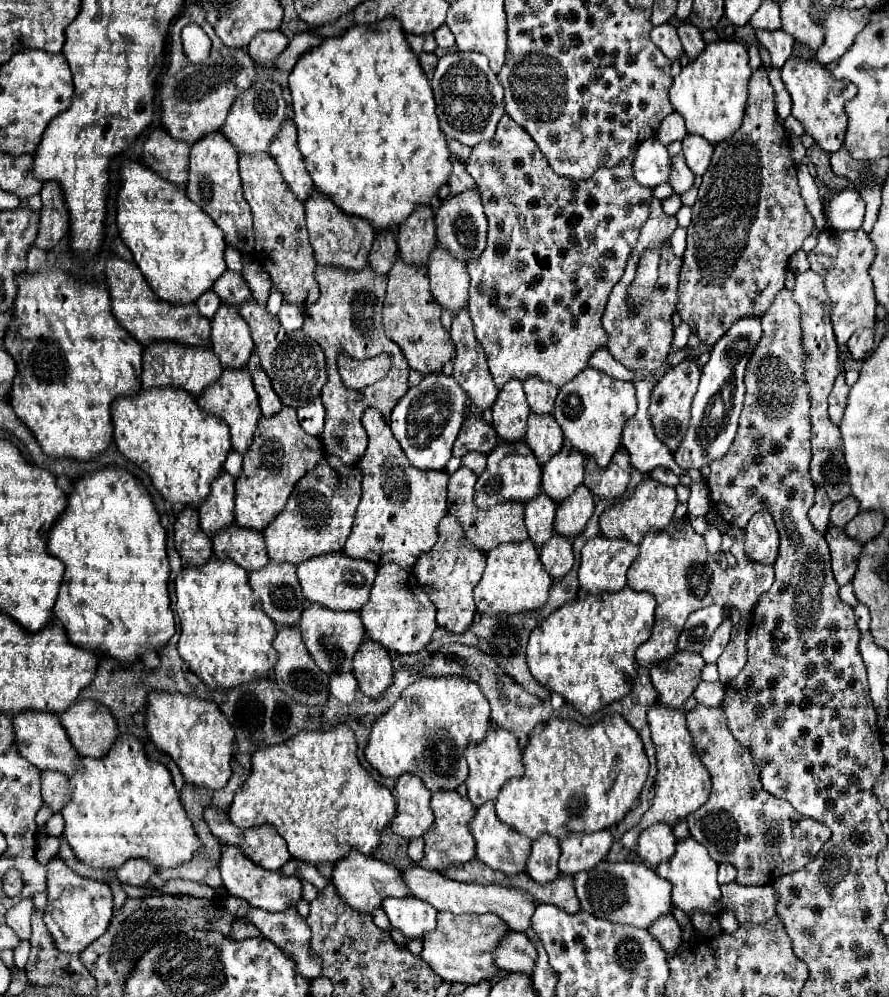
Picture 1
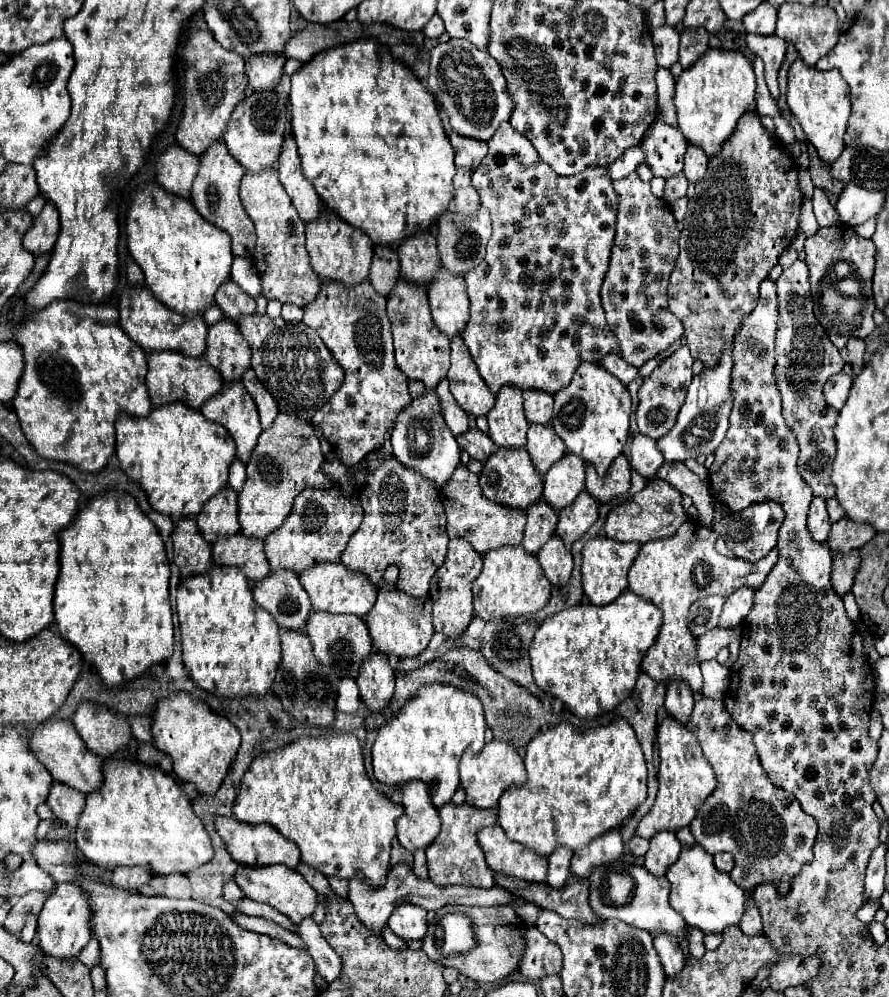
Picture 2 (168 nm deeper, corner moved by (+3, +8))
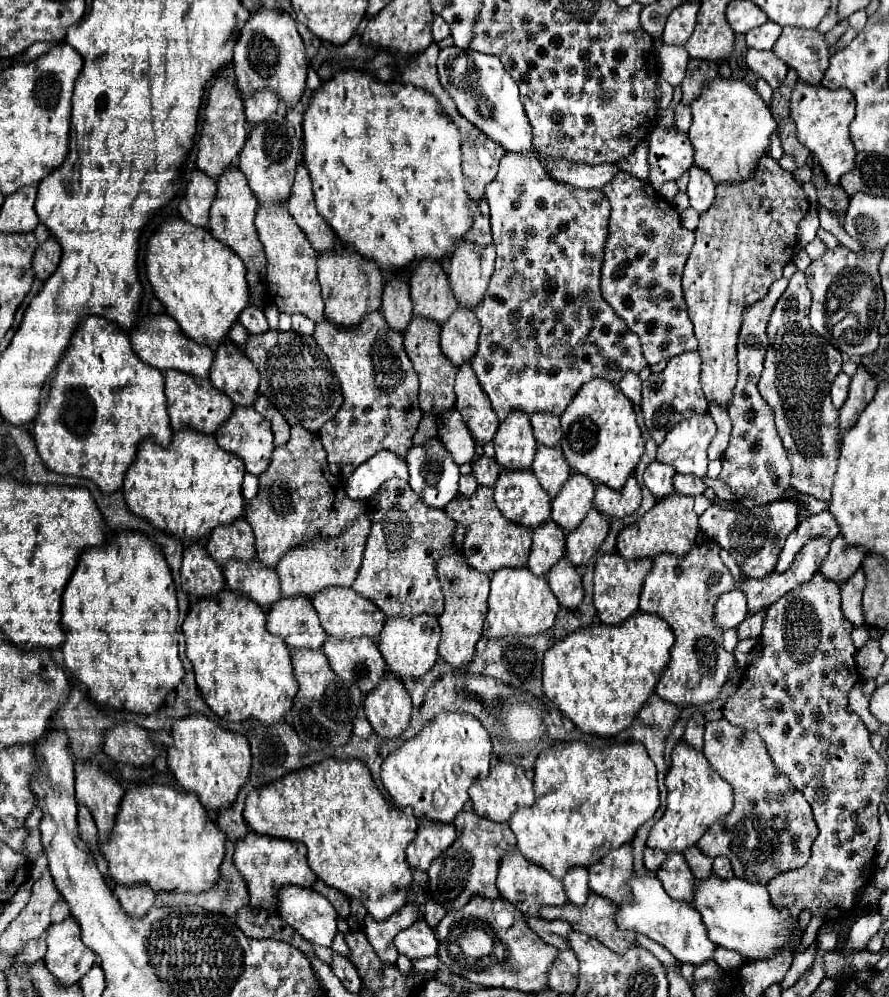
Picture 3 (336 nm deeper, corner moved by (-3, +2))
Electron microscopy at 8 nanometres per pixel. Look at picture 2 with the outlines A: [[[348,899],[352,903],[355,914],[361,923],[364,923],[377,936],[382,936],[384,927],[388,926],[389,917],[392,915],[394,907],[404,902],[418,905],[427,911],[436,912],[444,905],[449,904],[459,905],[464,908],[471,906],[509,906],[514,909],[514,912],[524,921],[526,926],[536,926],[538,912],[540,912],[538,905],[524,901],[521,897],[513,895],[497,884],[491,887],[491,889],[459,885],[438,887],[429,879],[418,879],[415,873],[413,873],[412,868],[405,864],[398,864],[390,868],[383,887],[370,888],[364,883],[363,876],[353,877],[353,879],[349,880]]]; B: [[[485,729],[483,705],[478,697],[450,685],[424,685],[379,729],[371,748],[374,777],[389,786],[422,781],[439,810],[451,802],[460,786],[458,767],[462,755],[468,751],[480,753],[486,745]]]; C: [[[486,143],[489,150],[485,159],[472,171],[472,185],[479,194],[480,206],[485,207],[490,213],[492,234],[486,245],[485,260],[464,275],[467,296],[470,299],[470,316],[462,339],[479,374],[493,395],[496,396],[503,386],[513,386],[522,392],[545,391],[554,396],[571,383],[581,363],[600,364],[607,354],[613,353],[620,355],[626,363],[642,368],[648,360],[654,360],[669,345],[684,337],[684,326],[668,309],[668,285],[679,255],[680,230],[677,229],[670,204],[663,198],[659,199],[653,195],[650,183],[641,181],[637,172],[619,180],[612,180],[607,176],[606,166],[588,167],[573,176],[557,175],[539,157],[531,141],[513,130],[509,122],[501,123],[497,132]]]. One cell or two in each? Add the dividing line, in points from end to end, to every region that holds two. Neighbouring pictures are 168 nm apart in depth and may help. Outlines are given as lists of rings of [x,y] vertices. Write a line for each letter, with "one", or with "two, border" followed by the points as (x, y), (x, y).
A: one
B: one
C: two, border (612, 180), (617, 196), (615, 230), (599, 297), (620, 354)

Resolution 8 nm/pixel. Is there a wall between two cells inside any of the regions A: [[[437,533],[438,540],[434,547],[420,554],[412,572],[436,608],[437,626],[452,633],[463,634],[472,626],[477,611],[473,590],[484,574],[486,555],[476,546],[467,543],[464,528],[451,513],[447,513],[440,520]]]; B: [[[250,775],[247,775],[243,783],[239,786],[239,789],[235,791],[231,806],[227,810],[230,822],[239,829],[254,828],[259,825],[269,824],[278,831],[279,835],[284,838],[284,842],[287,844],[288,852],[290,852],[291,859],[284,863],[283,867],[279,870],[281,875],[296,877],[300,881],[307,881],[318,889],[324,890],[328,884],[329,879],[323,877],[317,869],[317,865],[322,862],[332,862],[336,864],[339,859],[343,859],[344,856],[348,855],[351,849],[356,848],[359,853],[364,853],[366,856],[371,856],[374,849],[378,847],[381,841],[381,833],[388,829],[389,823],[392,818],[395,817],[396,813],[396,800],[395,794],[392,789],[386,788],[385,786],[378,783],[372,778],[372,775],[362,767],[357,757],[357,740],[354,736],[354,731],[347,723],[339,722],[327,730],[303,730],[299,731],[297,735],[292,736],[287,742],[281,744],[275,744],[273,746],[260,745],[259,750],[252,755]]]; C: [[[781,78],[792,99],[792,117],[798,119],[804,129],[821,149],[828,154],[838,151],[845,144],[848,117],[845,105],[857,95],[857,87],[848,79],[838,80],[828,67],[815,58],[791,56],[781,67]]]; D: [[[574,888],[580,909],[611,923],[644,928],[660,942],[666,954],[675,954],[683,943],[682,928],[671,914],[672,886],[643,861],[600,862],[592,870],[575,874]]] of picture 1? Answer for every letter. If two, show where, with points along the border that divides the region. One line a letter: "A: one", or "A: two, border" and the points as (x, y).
A: one
B: two, border (291, 858), (295, 857), (306, 860), (316, 865)
C: one
D: two, border (670, 914), (662, 914), (648, 929)

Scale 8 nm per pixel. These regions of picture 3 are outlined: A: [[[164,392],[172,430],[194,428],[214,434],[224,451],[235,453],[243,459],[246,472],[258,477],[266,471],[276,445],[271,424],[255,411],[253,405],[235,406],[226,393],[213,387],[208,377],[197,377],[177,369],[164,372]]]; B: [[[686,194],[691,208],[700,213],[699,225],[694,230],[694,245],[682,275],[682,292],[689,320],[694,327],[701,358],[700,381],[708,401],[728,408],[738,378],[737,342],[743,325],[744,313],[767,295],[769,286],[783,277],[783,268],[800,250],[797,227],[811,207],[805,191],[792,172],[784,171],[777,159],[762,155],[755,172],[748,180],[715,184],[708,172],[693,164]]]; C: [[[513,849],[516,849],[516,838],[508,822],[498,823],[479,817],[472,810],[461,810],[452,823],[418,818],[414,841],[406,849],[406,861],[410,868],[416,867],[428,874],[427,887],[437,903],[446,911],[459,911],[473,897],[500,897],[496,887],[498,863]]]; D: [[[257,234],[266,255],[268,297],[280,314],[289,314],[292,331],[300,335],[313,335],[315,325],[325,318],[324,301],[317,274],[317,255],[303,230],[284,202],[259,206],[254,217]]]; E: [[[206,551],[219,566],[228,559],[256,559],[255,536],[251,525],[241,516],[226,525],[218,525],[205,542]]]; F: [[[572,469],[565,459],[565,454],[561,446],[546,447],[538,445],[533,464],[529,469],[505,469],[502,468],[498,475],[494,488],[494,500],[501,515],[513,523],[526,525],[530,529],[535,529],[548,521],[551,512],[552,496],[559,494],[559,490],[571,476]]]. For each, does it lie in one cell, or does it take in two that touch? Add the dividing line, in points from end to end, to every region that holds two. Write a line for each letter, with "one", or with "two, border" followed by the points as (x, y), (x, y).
A: two, border (236, 406), (214, 431), (214, 434)
B: two, border (716, 184), (714, 186), (714, 198), (701, 214)
C: two, border (452, 823), (455, 829), (455, 838), (430, 863), (427, 871)
D: two, border (290, 315), (299, 312), (315, 324)
E: one
F: two, border (530, 468), (540, 486), (551, 496)

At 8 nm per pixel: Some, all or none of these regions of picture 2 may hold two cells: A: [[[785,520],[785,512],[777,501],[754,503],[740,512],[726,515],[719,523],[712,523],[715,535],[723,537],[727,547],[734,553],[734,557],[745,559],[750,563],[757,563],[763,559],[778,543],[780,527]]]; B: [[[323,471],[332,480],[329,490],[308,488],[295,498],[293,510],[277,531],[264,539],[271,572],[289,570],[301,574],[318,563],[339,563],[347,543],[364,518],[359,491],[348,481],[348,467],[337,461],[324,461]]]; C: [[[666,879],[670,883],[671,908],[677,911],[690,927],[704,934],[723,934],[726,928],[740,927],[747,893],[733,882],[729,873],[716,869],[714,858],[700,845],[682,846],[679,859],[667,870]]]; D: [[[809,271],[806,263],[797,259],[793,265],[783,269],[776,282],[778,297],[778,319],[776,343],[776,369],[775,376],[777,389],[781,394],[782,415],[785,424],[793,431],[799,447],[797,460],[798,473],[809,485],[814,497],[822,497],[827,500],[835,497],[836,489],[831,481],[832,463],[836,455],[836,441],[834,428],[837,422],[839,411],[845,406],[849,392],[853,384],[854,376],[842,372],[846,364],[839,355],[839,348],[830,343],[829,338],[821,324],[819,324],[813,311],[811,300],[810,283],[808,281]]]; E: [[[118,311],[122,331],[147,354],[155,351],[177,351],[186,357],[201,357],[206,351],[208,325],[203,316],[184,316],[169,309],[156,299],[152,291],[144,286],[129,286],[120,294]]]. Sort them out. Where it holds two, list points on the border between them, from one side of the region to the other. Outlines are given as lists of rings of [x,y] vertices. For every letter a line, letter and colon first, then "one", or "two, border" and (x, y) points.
A: one
B: one
C: one
D: two, border (841, 372), (834, 373), (824, 383), (822, 388), (825, 401), (838, 411)
E: one

